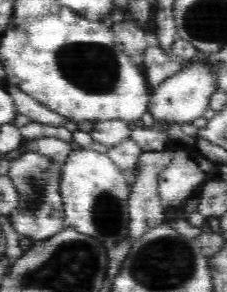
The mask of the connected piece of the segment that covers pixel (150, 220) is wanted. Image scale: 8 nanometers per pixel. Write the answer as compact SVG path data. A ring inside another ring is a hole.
M173 150L146 151L137 165L138 175L129 193L129 237L138 239L152 227L165 223L168 218L160 205L158 174L172 159Z

